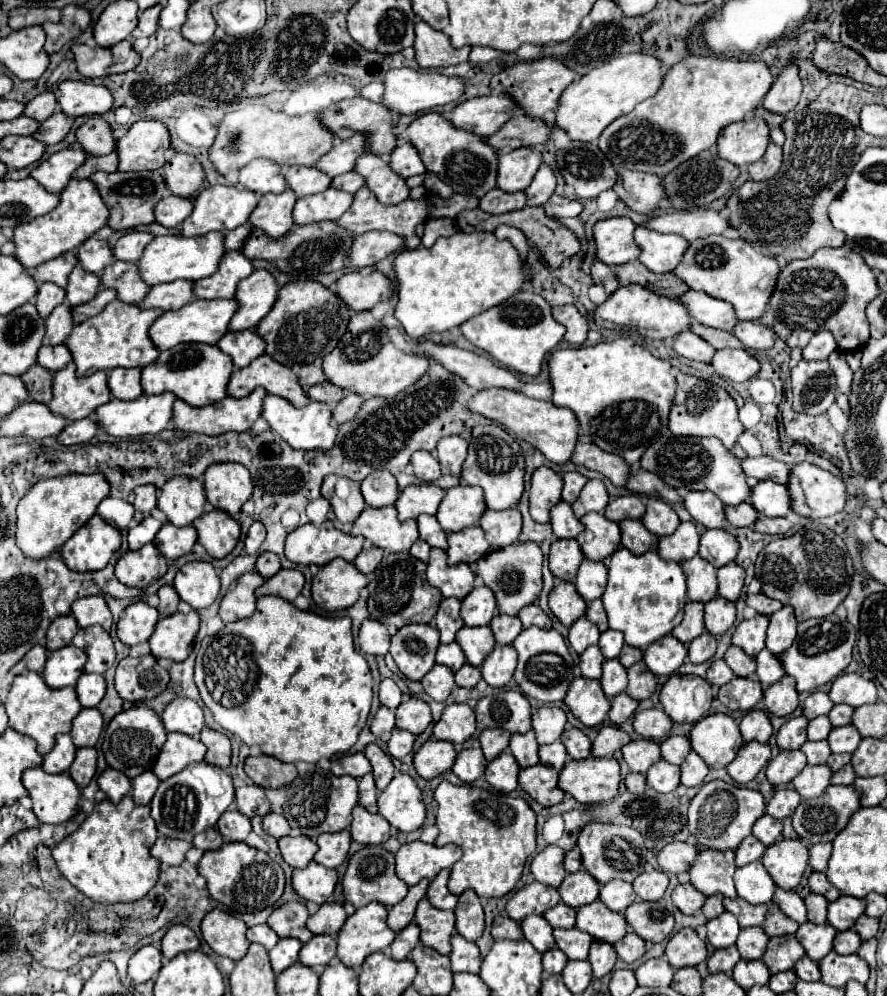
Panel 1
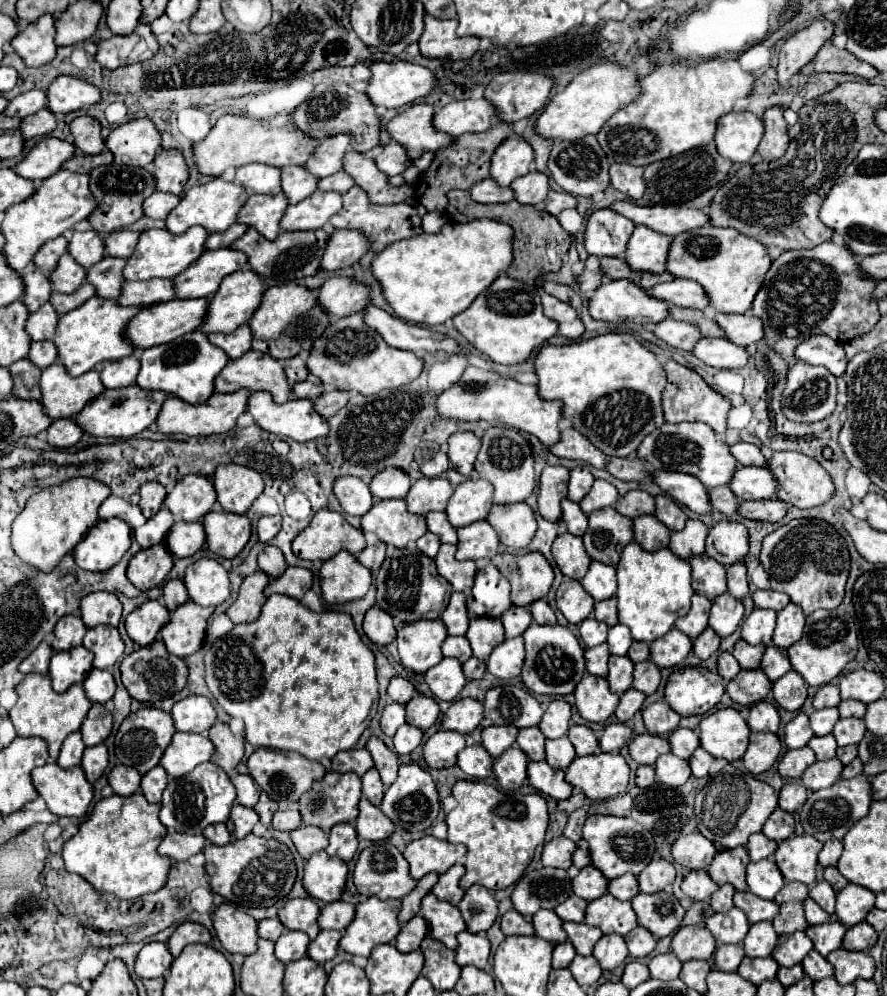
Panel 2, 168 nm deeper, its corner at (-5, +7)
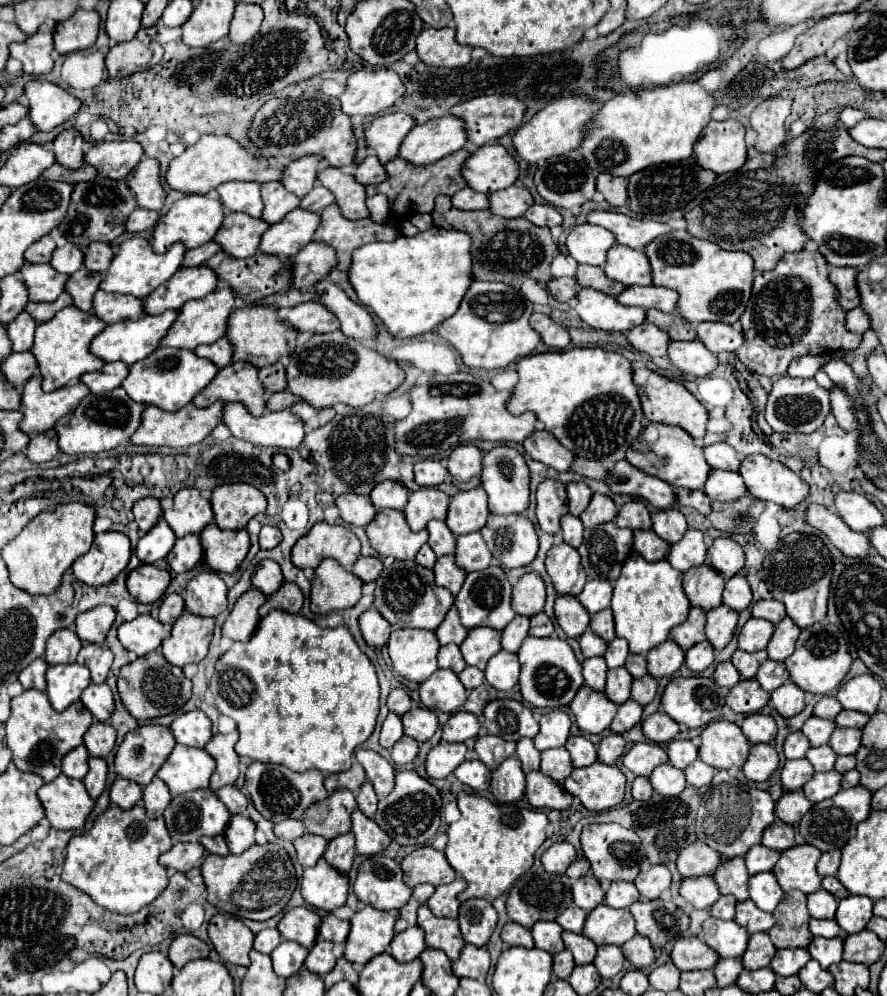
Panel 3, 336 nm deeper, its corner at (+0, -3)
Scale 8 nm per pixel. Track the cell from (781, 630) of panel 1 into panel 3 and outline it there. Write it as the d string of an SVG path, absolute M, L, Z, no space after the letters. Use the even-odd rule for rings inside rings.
M786 616L786 618L784 618L780 624L776 624L776 628L774 628L774 634L772 634L772 638L770 638L770 642L768 642L768 648L766 648L768 658L770 658L770 660L776 660L776 662L786 660L786 658L794 652L798 636L800 636L800 628Z

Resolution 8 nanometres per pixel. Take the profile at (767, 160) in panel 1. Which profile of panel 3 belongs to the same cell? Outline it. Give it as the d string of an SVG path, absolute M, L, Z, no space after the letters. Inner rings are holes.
M774 96L754 108L750 122L752 128L758 132L758 140L754 144L758 152L774 152L778 146L784 144L784 122L790 114L790 104L790 100Z

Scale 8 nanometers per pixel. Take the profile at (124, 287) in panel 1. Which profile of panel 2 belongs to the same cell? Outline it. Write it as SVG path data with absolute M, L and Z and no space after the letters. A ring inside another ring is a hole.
M105 256L99 264L93 264L87 270L87 282L91 282L95 286L95 292L101 298L115 300L119 296L121 284L123 284L123 276L121 276L123 266L125 266L125 260Z

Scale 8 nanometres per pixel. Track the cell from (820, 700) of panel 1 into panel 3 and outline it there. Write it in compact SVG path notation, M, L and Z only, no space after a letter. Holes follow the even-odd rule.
M824 696L814 706L814 714L820 716L820 718L826 718L826 720L834 720L836 718L834 714L838 714L840 710L842 710L842 706L840 706L840 702L834 696Z

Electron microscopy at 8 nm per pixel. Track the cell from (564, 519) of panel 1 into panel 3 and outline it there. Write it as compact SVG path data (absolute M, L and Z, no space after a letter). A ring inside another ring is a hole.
M564 514L560 518L562 522L562 532L564 532L564 542L578 548L582 544L582 536L584 536L584 526L580 522L580 518L572 516L572 514Z

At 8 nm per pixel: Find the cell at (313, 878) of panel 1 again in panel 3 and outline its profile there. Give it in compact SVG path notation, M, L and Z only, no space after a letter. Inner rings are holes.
M322 858L316 866L304 868L302 896L310 906L332 912L346 902L348 878Z

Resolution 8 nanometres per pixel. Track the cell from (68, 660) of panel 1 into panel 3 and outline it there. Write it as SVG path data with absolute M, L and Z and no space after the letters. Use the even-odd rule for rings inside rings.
M56 664L46 672L48 700L54 710L64 710L80 698L80 692L90 684L90 670L82 664Z

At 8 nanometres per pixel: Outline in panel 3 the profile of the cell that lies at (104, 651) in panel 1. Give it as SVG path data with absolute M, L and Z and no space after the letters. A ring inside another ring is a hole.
M82 642L82 648L78 652L78 660L76 662L82 662L84 666L90 668L90 674L92 674L92 682L104 682L106 680L106 674L112 666L112 660L114 660L114 654L108 646L104 644L90 644L90 642Z

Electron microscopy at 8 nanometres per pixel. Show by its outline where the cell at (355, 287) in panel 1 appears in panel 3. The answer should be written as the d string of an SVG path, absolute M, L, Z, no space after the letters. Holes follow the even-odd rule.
M304 302L284 314L284 320L300 332L334 332L338 330L338 318L320 302Z

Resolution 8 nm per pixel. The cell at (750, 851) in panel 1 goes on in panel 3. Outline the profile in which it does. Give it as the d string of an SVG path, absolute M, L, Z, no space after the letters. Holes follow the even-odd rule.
M762 844L752 846L752 850L748 850L746 854L746 868L750 874L758 874L758 872L768 872L774 868L774 864L778 862L780 852L778 850L770 850Z

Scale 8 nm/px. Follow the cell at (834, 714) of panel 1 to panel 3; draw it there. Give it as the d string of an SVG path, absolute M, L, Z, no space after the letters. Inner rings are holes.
M842 710L838 716L836 716L836 724L838 726L856 726L858 730L860 728L864 728L864 724L868 722L868 718L870 716L866 716L866 714L862 714L862 712L854 712L854 710Z

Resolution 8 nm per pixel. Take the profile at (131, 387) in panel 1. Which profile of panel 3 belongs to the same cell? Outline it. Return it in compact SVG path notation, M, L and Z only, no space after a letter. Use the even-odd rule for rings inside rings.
M108 362L104 364L102 370L98 372L88 372L82 374L82 382L90 388L90 392L94 394L102 394L102 392L110 392L114 388L118 388L124 378L128 376L128 364L124 362Z

